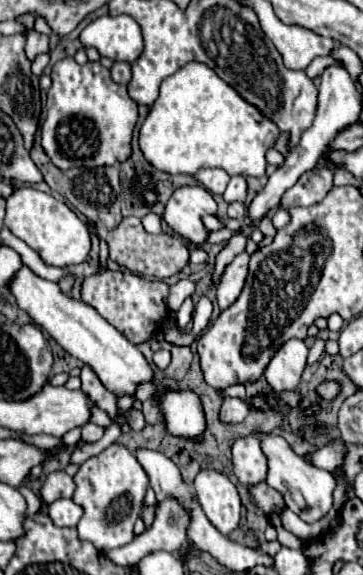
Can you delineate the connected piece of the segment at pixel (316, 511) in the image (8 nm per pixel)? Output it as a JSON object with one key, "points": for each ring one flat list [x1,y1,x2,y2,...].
{"points":[[259,434,261,440,261,448,267,456,269,462,269,470,267,470,267,484,275,490,279,490,285,496,285,504,289,510,293,510,303,522,313,524,317,520,321,520,327,512,331,512,333,508,333,492,337,488,337,480,331,472,315,468,313,464,305,462,301,456,297,456,289,444,279,438,279,436,271,436,271,434]]}

